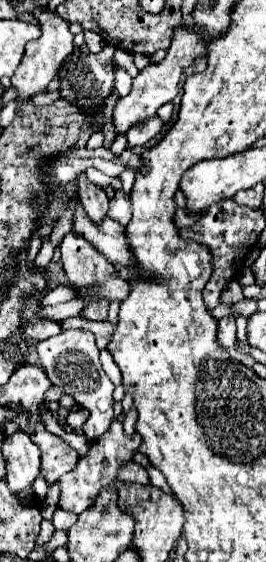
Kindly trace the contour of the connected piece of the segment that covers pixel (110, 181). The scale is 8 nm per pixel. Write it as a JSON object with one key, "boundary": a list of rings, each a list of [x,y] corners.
{"boundary":[[[95,168],[86,170],[86,175],[91,182],[100,185],[103,189],[108,186],[111,186],[114,189],[122,189],[120,177],[105,176],[101,171]]]}

